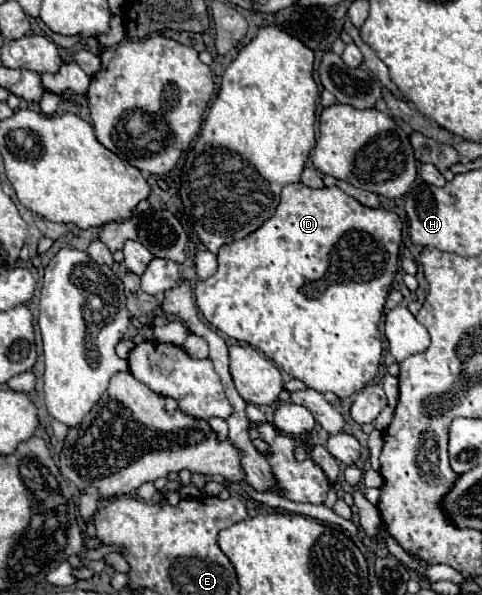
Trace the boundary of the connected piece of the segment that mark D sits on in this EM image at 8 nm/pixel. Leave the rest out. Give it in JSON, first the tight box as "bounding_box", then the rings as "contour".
{"bounding_box":[195,183,401,397],"contour":[[[289,183],[283,187],[281,193],[281,203],[275,211],[275,215],[271,219],[267,219],[259,229],[255,229],[253,233],[249,233],[245,239],[233,241],[229,245],[223,245],[217,253],[217,261],[219,261],[219,269],[213,277],[199,281],[195,287],[195,297],[197,297],[197,305],[203,313],[203,317],[221,333],[237,339],[237,341],[245,341],[257,349],[261,349],[281,371],[291,373],[291,377],[299,379],[305,383],[305,387],[311,387],[319,393],[327,393],[333,391],[337,397],[351,397],[355,393],[359,393],[367,383],[373,381],[373,377],[379,371],[379,361],[381,361],[381,331],[379,331],[379,323],[383,319],[383,307],[387,301],[387,295],[391,291],[395,273],[397,273],[397,255],[399,255],[399,245],[401,245],[401,221],[399,215],[393,211],[387,211],[383,207],[379,209],[369,209],[365,205],[361,205],[359,201],[355,201],[353,197],[349,197],[347,193],[343,193],[339,187],[323,187],[323,189],[313,189],[307,187],[303,183]]]}

